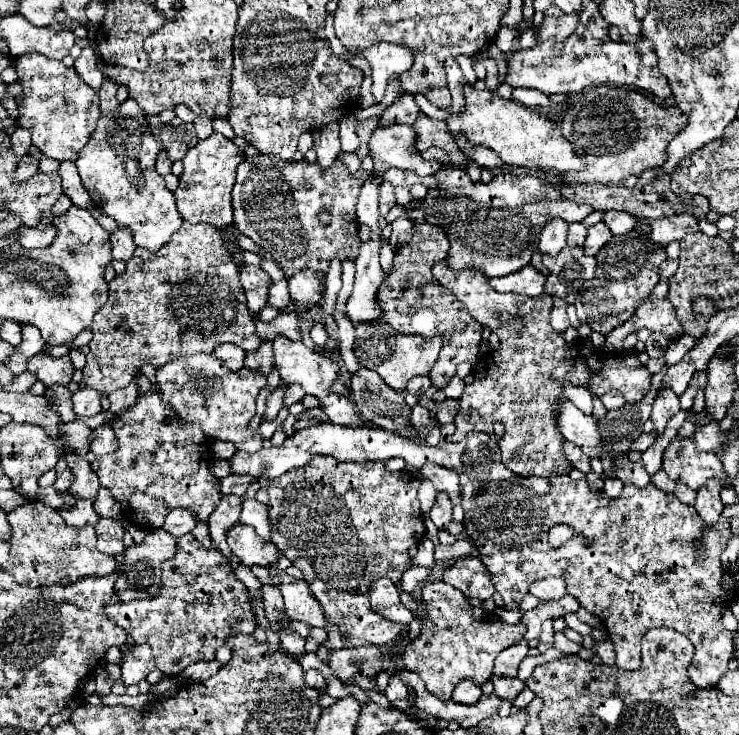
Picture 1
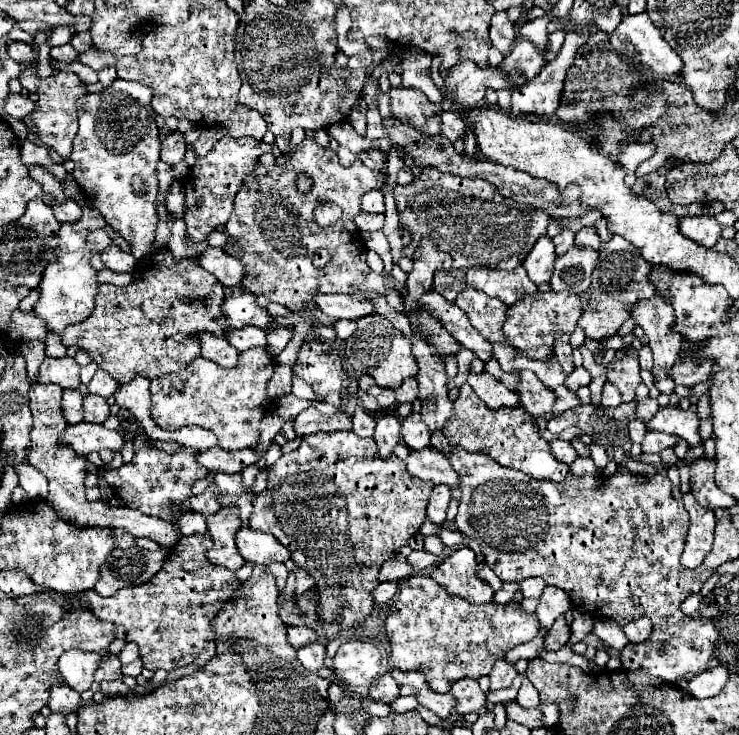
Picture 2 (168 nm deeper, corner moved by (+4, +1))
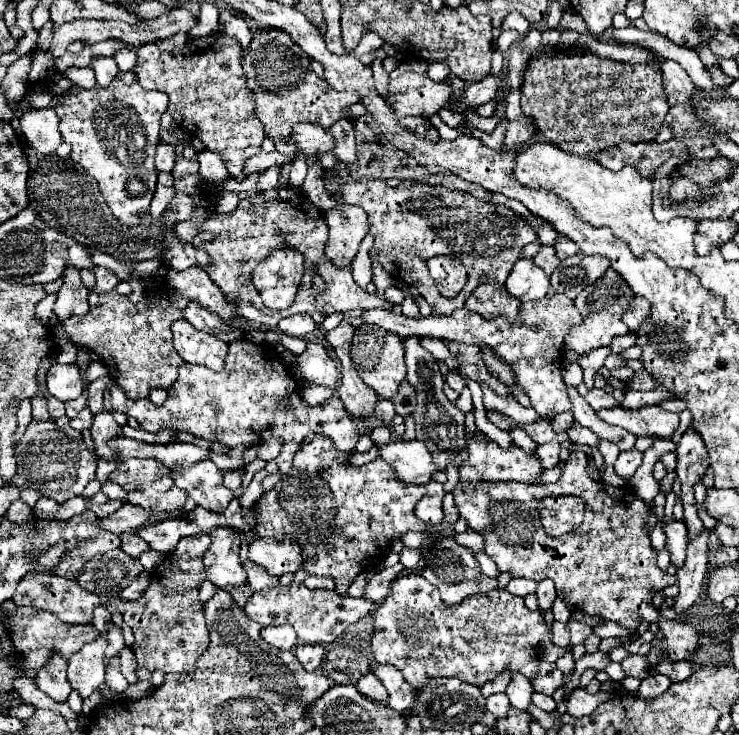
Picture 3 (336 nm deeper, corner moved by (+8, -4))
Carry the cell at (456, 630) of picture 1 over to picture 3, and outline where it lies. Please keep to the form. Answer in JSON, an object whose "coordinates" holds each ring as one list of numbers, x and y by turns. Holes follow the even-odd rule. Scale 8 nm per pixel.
{"coordinates":[[399,576,375,612,375,636,371,640,375,660,401,670,415,690,423,690,435,678,459,678,483,686,503,668,529,678,539,662,537,644,547,632,543,614,527,610,523,598,507,590,493,590,465,600,457,606,445,606,437,588,423,576]]}

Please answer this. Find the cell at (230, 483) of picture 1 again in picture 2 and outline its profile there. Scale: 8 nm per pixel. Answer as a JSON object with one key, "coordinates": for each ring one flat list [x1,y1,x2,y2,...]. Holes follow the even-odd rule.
{"coordinates":[[211,483,205,493,197,495,197,497,189,497,189,501,183,501,181,505,173,505,173,511,177,511,177,509,193,509,193,511,201,513,203,517,209,517,209,515,217,513,221,509,221,505,215,497,215,485]]}

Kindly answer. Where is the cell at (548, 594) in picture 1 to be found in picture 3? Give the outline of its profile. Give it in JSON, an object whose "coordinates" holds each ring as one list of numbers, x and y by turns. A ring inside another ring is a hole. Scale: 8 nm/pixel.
{"coordinates":[[513,578,509,584,507,584,507,590,511,594,517,594,517,596,527,596,527,594,533,594,537,588,537,582,529,580,529,578]]}

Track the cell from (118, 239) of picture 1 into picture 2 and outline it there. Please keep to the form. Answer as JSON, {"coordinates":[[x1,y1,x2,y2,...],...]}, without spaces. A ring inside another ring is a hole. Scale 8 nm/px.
{"coordinates":[[109,245,101,253,101,259,103,259,105,267,115,271,115,273,127,273,127,271,133,271,137,267,137,259,131,253,121,251,117,245]]}

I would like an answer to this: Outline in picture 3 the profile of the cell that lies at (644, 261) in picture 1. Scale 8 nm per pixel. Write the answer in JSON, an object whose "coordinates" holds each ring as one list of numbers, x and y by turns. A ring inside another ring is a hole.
{"coordinates":[[607,270,599,280,595,280,593,284,589,284,577,298,575,298,575,306,579,308,581,316,583,316,583,324,571,328,571,332,565,338,565,346,579,352,579,354,589,354,595,348,601,346,609,346,611,340,615,336,627,334,629,328,621,322,623,312,629,308,631,300,635,298,633,290,629,288,629,284,623,280,623,276,615,270]]}

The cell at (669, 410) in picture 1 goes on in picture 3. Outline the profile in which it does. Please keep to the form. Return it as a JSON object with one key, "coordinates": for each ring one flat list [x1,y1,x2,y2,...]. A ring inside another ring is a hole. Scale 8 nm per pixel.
{"coordinates":[[635,296,629,305,629,310,623,314,623,322,629,326,629,330,635,332,651,316,649,312,651,312,649,302,643,297]]}

